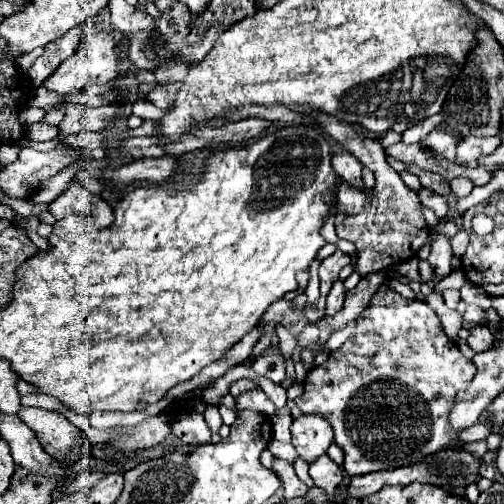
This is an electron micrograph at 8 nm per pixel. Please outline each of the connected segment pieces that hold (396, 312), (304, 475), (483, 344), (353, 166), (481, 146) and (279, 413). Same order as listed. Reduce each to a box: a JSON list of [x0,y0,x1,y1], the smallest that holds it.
[[294,284,476,476],[294,458,314,488],[466,328,494,352],[334,150,362,186],[456,138,502,162],[272,407,293,441]]

